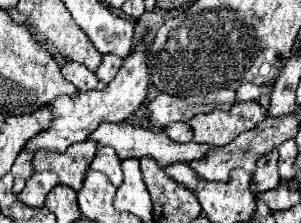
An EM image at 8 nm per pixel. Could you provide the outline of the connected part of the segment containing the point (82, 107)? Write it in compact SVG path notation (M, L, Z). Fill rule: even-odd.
M138 44L132 54L124 60L120 66L120 72L116 78L104 88L104 90L90 90L90 92L80 92L76 98L68 96L58 96L52 100L46 108L52 112L52 122L48 128L40 130L26 142L28 152L38 152L38 150L48 150L48 152L64 152L70 144L86 140L94 128L98 128L102 122L110 124L120 124L128 116L132 116L140 104L146 100L146 90L148 90L148 68L146 68L146 54L144 46Z

